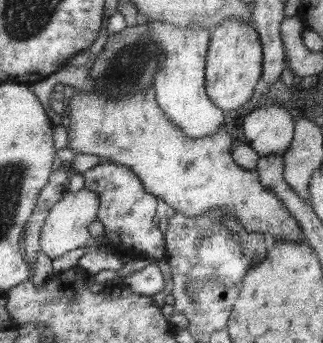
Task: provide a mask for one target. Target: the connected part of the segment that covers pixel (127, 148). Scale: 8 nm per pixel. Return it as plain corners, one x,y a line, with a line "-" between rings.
89,86
84,93
78,93
76,90
72,93
69,107
66,147
73,154
94,154
94,156
108,158
112,163
127,167
139,177
145,190
156,195
156,198
160,198
180,214
198,217
208,212
208,209
228,209
232,211
234,217
239,219
240,225
248,233
262,233
268,235
271,240
304,244
303,231
300,230
299,223
287,210
284,202
281,203
280,198
272,194
272,190
268,190
260,183
255,172
240,168
234,163
233,158
230,158
230,150
233,149
232,138
228,136
223,126
220,127
219,132
207,137
190,138
160,110
155,101
153,87
140,90
130,96
118,97
112,101
98,93
94,87

